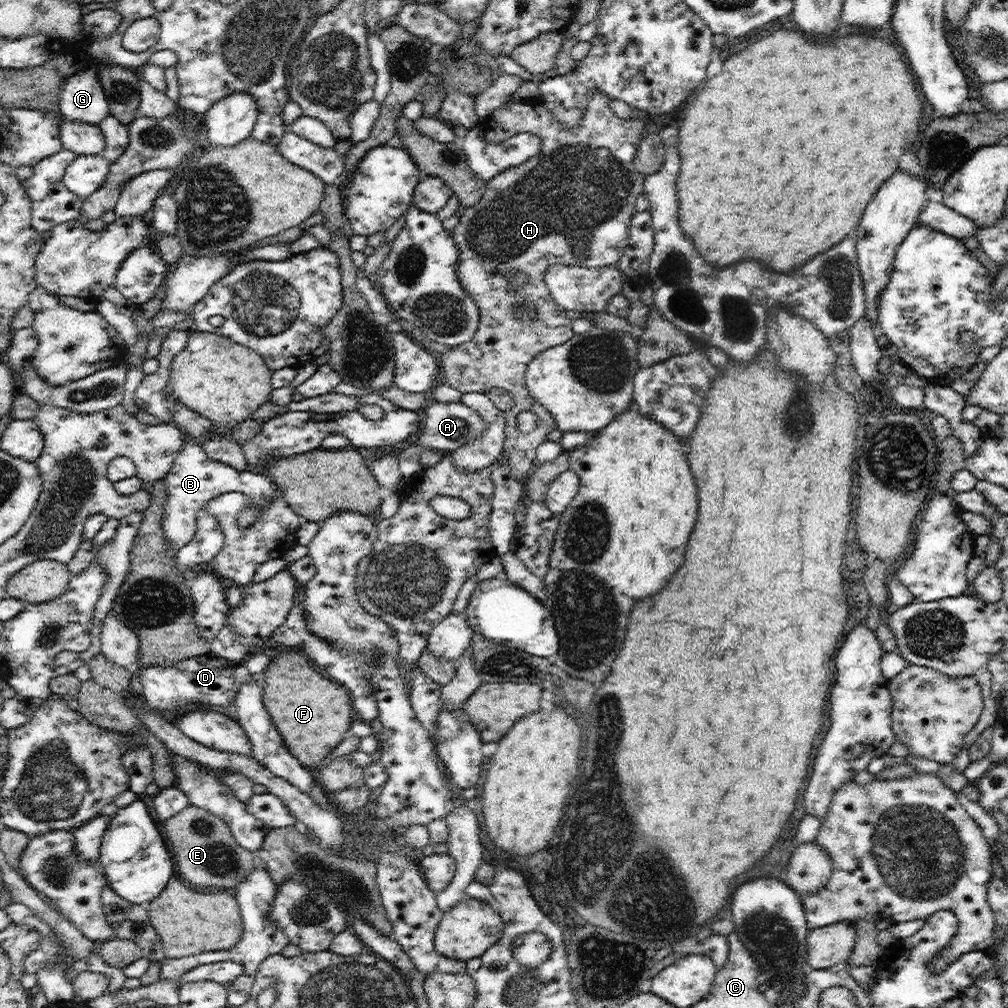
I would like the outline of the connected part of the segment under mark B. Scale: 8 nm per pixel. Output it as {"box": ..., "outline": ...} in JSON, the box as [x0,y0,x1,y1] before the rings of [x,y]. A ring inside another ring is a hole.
{"box":[161,442,282,554],"outline":[[[192,442],[185,443],[180,448],[164,481],[166,481],[166,504],[164,504],[164,516],[161,518],[161,523],[169,547],[177,554],[194,538],[197,531],[198,512],[205,506],[208,497],[228,492],[242,492],[248,498],[248,503],[238,515],[240,528],[248,528],[248,525],[251,525],[262,514],[262,510],[270,502],[274,502],[278,496],[282,498],[282,491],[278,491],[268,474],[255,470],[240,472],[232,466],[208,458],[202,444]]]}

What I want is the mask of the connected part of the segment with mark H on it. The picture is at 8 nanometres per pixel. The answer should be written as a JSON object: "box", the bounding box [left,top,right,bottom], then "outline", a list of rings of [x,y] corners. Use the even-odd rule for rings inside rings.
{"box":[438,89,645,483],"outline":[[[590,89],[591,99],[583,112],[581,119],[579,120],[579,127],[575,133],[571,133],[544,105],[539,104],[537,101],[529,101],[524,103],[511,102],[506,103],[504,106],[497,108],[492,111],[492,114],[485,120],[481,121],[481,127],[485,132],[486,140],[492,144],[500,144],[505,140],[508,140],[511,136],[516,136],[521,132],[529,132],[530,134],[535,134],[541,140],[540,152],[529,158],[525,163],[507,168],[506,170],[500,171],[494,178],[487,181],[487,187],[485,188],[485,193],[482,195],[481,199],[474,206],[467,207],[464,214],[459,216],[458,225],[452,230],[451,236],[455,240],[456,246],[459,250],[459,259],[457,266],[457,275],[460,279],[460,284],[462,288],[476,301],[479,308],[479,325],[476,329],[475,335],[472,340],[467,343],[460,344],[458,346],[451,347],[449,351],[444,354],[438,354],[438,364],[440,370],[441,380],[448,383],[452,388],[459,390],[461,393],[468,392],[480,392],[485,393],[487,390],[492,388],[503,388],[506,392],[510,392],[514,404],[511,406],[510,410],[505,413],[506,427],[504,427],[504,449],[502,449],[502,456],[508,461],[508,466],[510,466],[510,471],[519,480],[519,483],[524,483],[527,476],[534,470],[536,466],[536,450],[540,444],[543,444],[548,440],[548,434],[552,433],[552,430],[556,429],[555,418],[549,413],[546,407],[543,407],[540,402],[538,402],[531,394],[525,385],[525,374],[527,371],[527,366],[536,358],[537,354],[548,350],[559,344],[564,344],[567,340],[570,340],[575,332],[573,331],[572,320],[570,320],[565,313],[565,309],[562,308],[549,293],[549,288],[546,286],[544,273],[545,270],[552,266],[553,264],[567,264],[570,266],[580,266],[580,267],[600,267],[610,266],[612,264],[618,263],[620,257],[623,255],[624,249],[628,246],[628,237],[630,232],[631,216],[636,213],[634,209],[634,204],[636,204],[636,199],[641,196],[643,189],[643,182],[645,177],[642,172],[636,168],[633,160],[637,153],[637,142],[642,138],[642,132],[644,132],[645,122],[638,119],[638,117],[633,117],[630,119],[619,118],[610,109],[610,102],[612,101],[606,93],[602,93],[600,89]],[[513,270],[521,270],[528,275],[529,281],[521,288],[513,288],[509,284],[509,278],[513,273]],[[519,306],[529,306],[529,314],[531,314],[531,321],[529,324],[524,322],[524,319],[517,313],[517,308]],[[530,411],[537,414],[536,428],[530,433],[520,433],[518,432],[518,415],[521,412]]]}

